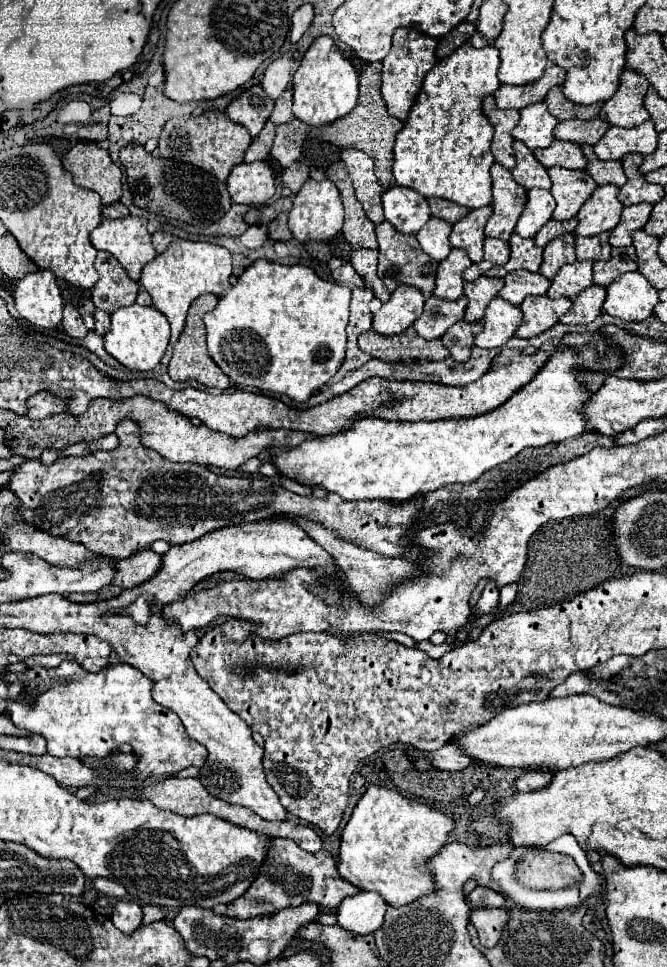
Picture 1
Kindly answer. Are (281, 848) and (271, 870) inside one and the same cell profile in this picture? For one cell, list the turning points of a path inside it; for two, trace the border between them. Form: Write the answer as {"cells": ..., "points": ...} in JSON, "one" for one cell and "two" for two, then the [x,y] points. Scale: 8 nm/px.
{"cells":"one","points":[[277,860]]}

